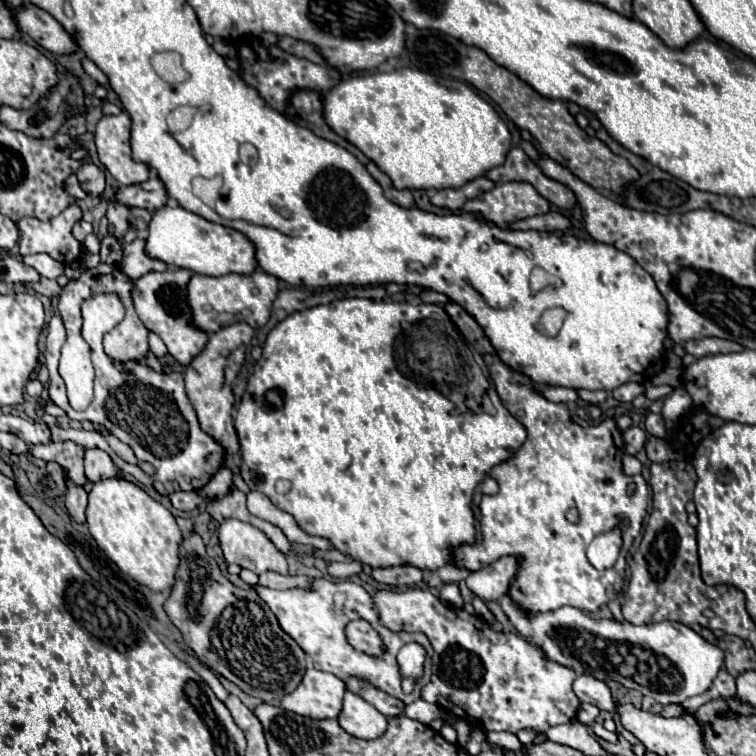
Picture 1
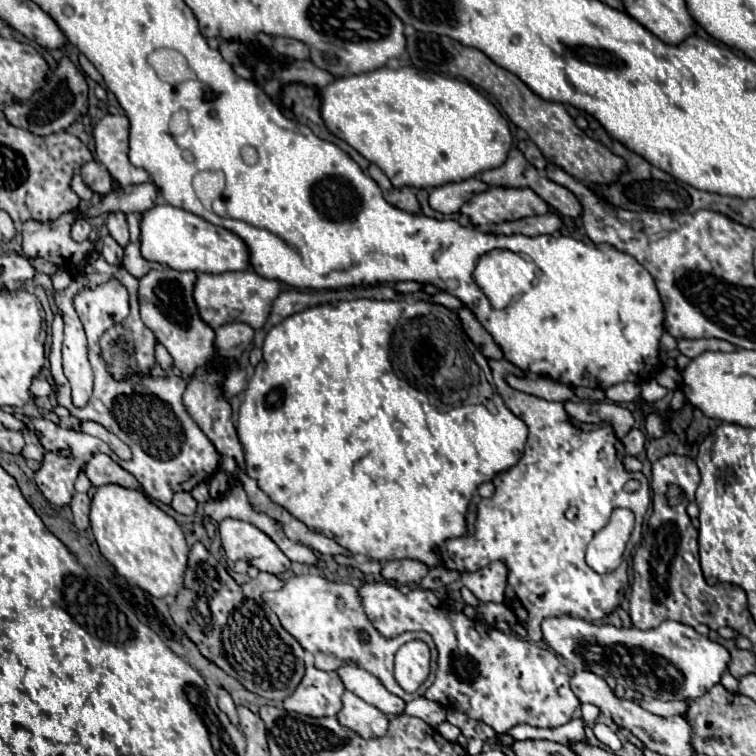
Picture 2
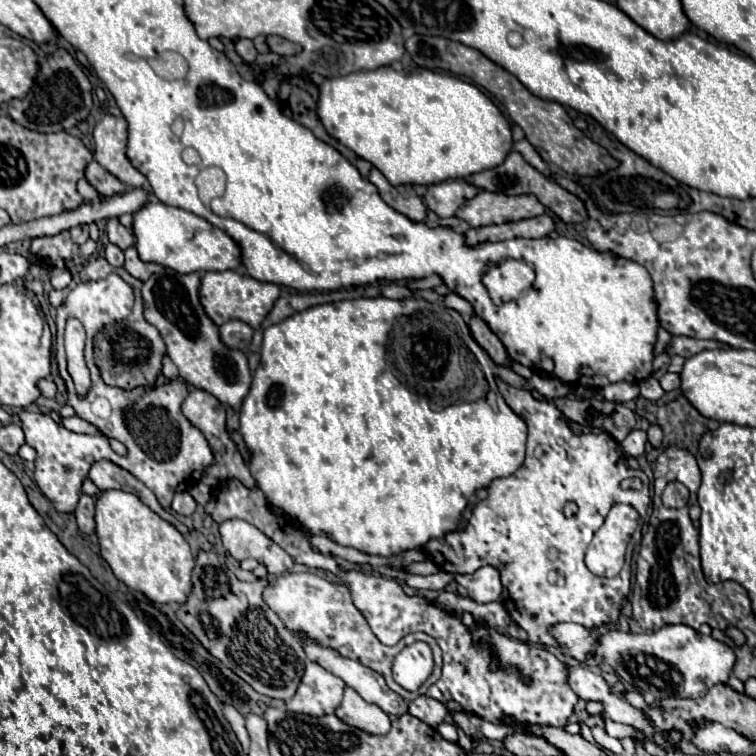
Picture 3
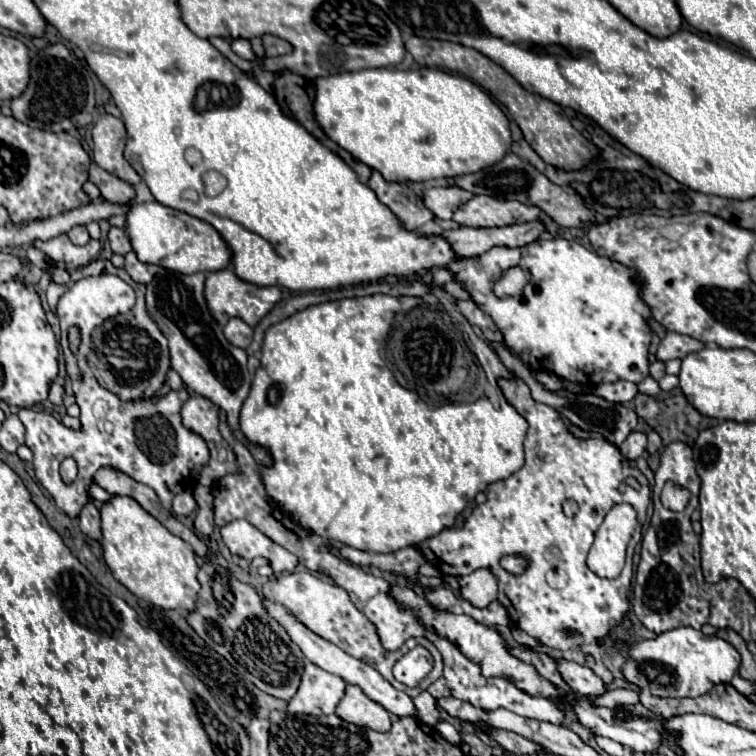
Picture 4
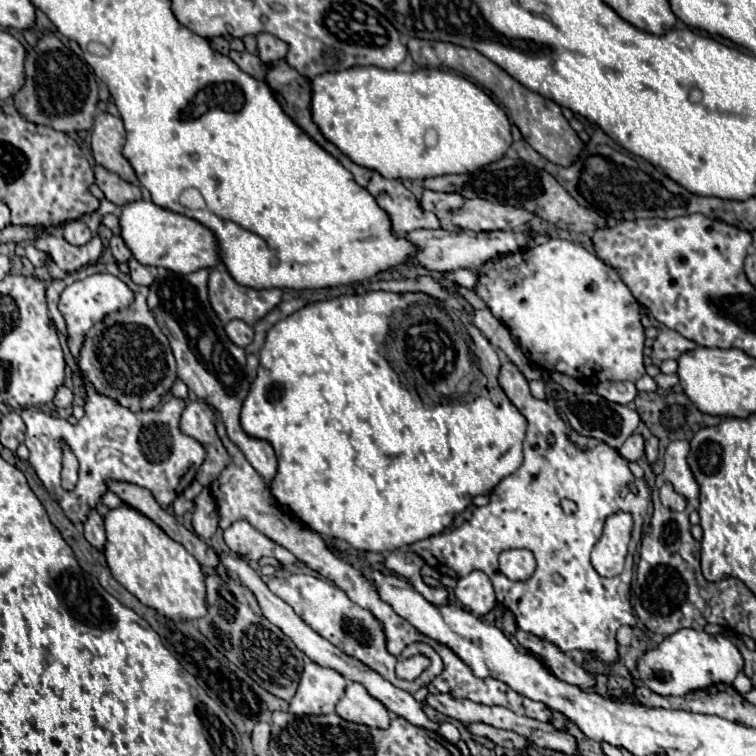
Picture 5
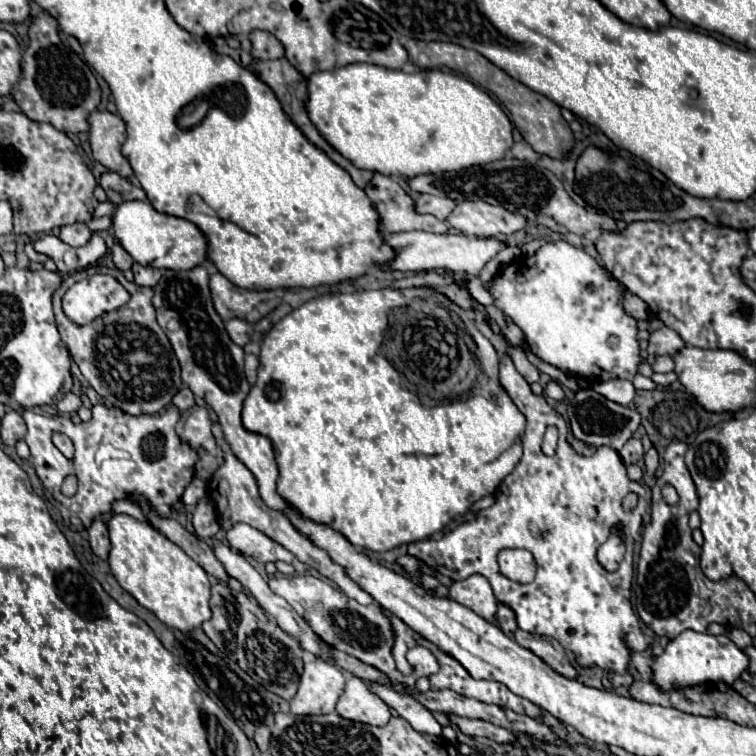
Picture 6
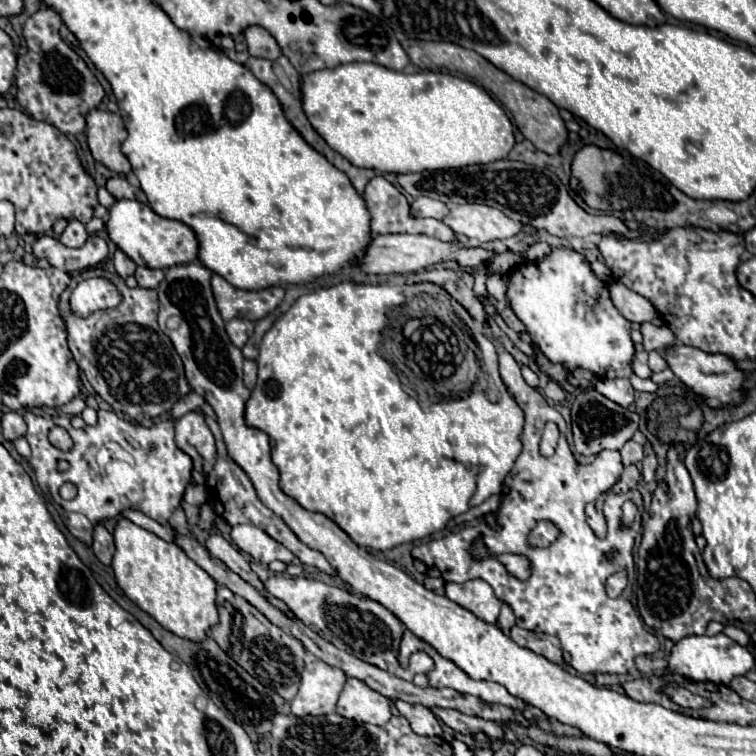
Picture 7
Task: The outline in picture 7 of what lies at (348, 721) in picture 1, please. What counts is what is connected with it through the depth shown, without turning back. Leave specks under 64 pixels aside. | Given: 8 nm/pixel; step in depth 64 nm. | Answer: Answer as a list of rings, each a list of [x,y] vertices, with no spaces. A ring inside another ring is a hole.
[[[348,678],[346,686],[340,694],[336,712],[344,718],[356,720],[356,722],[370,722],[376,726],[382,726],[390,720],[390,700],[376,690],[368,688],[358,678]]]

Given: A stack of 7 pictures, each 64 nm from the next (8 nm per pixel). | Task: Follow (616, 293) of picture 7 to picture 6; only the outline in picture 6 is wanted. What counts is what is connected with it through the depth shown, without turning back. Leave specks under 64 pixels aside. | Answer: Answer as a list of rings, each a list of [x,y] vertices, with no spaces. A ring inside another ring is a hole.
[[[626,292],[626,296],[624,296],[624,308],[626,308],[626,312],[628,312],[630,316],[634,316],[636,320],[648,318],[648,306],[646,306],[638,296],[634,296],[634,294],[630,294],[630,292]]]

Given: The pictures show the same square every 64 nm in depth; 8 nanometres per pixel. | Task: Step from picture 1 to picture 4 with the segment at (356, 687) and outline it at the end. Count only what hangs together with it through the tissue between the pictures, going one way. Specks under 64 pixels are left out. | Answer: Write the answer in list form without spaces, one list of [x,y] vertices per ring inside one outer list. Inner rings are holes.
[[[264,600],[264,606],[268,608],[268,612],[270,612],[270,616],[272,618],[276,618],[284,628],[286,628],[286,632],[290,634],[290,638],[302,648],[302,652],[304,652],[304,656],[310,660],[310,662],[314,662],[316,666],[320,666],[320,668],[324,668],[326,672],[330,672],[330,674],[336,674],[336,676],[340,676],[344,682],[348,682],[348,684],[354,684],[354,686],[358,686],[370,700],[374,700],[374,702],[378,702],[380,706],[384,706],[390,714],[396,714],[396,716],[416,716],[416,710],[414,710],[414,702],[412,702],[412,698],[410,696],[406,696],[404,692],[398,692],[396,688],[392,688],[392,684],[388,682],[388,680],[384,680],[372,666],[368,666],[368,664],[364,664],[362,660],[356,660],[356,658],[352,658],[352,656],[348,656],[346,652],[342,652],[338,646],[334,646],[334,644],[330,644],[330,642],[326,642],[324,638],[320,638],[320,636],[316,636],[314,632],[310,632],[304,624],[300,624],[284,606],[280,606],[280,604],[276,604],[276,602],[270,602],[270,600]]]

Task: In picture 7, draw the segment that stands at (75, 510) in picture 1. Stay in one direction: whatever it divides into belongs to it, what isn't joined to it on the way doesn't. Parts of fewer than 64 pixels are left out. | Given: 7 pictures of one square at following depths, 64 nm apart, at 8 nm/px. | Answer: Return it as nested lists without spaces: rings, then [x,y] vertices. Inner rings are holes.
[[[98,524],[98,526],[94,528],[92,550],[94,550],[96,558],[98,558],[102,564],[110,566],[112,556],[114,556],[114,540],[112,540],[112,534],[110,534],[102,524]]]

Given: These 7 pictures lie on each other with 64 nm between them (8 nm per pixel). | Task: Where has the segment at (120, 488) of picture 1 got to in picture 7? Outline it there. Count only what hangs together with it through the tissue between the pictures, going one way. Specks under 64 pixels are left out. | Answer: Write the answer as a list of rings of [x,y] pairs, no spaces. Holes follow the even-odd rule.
[[[128,518],[116,522],[114,546],[112,570],[124,594],[176,636],[186,640],[204,640],[208,628],[218,622],[216,582],[174,542],[158,538]]]

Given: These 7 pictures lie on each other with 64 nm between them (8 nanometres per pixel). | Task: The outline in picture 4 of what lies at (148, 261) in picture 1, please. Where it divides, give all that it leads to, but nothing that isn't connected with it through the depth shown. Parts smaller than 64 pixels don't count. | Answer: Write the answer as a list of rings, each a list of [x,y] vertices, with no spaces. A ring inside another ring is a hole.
[[[130,250],[128,254],[126,254],[126,272],[132,276],[132,280],[136,280],[136,282],[140,282],[140,284],[148,284],[154,276],[150,274],[150,270],[148,270],[148,264],[144,264],[144,262],[140,262],[138,258],[136,258],[136,252],[134,250]]]

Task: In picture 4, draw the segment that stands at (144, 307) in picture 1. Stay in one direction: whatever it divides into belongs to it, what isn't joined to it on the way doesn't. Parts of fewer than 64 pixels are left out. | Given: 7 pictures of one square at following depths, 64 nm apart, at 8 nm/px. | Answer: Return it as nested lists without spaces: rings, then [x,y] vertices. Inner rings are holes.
[[[164,270],[162,274],[154,276],[152,284],[146,284],[146,308],[152,320],[158,324],[160,332],[164,332],[164,336],[168,338],[172,368],[180,374],[180,378],[190,390],[200,396],[206,396],[216,406],[226,410],[230,428],[240,440],[246,442],[238,428],[238,414],[252,382],[250,372],[246,368],[246,352],[242,348],[232,346],[224,338],[222,328],[208,312],[204,300],[204,280],[204,272],[184,276],[178,272]]]

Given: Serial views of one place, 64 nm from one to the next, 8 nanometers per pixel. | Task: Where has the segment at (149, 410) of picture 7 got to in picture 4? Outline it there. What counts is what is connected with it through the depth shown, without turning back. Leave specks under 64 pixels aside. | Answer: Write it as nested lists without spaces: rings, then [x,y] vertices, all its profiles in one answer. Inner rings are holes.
[[[100,258],[80,268],[72,278],[78,280],[92,274],[120,274],[120,278],[134,288],[136,306],[130,312],[116,316],[104,322],[104,326],[96,328],[96,332],[92,334],[92,352],[88,356],[88,364],[92,366],[96,380],[110,392],[118,394],[122,400],[128,402],[138,398],[152,398],[166,380],[166,372],[170,368],[170,352],[168,352],[168,340],[146,312],[146,302],[144,302],[146,286],[134,282],[126,270],[114,268],[110,260],[100,260]],[[50,284],[48,286],[48,292],[46,292],[46,298],[48,298],[48,306],[52,310],[56,310],[56,304],[58,304],[58,298],[64,294],[64,286],[58,286],[58,284]]]

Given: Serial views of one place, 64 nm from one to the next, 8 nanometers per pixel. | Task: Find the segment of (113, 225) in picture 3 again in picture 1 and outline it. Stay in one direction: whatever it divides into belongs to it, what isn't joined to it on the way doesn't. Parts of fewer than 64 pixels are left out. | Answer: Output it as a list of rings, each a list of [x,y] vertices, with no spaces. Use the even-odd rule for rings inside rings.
[[[112,196],[112,198],[108,200],[108,212],[106,212],[106,216],[108,216],[108,222],[114,224],[114,228],[116,228],[114,236],[116,236],[118,240],[122,240],[122,236],[124,236],[126,230],[128,230],[128,206],[116,202],[116,198]]]

